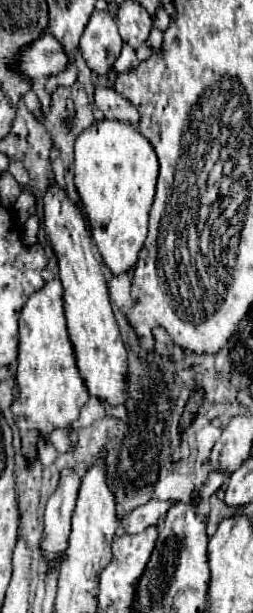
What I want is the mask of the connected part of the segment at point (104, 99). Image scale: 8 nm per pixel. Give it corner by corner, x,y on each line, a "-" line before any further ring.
96,86
94,104
98,110
102,110
104,118
108,118
108,120
124,120
124,122
128,120
130,124
136,124
140,120
138,110
132,104
128,104
128,100
124,100
124,96
114,92
112,88

